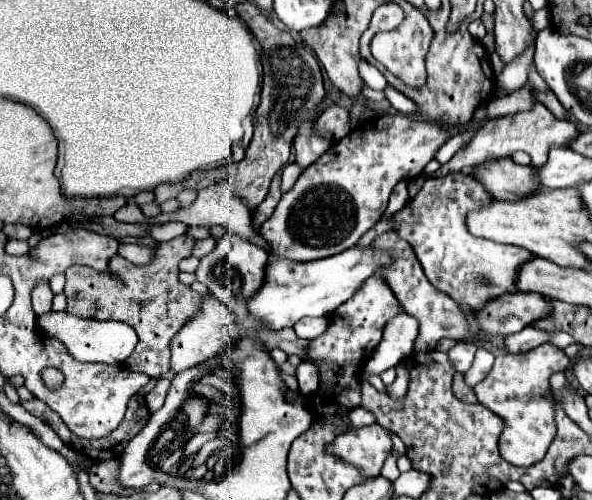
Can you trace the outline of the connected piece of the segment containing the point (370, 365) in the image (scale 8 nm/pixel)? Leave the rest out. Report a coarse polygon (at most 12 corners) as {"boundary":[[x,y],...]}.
{"boundary":[[407,312],[391,318],[365,374],[381,374],[413,352],[419,322]]}

